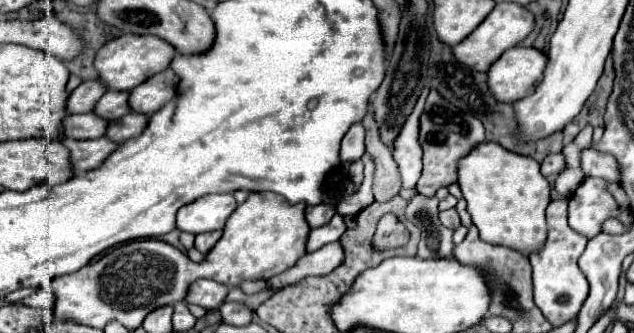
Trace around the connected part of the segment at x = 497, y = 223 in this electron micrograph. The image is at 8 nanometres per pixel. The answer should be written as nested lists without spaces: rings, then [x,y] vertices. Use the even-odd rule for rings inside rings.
[[[481,142],[481,146],[473,148],[473,154],[467,154],[457,162],[457,174],[457,184],[467,200],[467,212],[471,214],[481,240],[511,246],[525,256],[541,250],[547,238],[545,208],[551,202],[551,188],[533,158],[513,154],[495,142]]]

